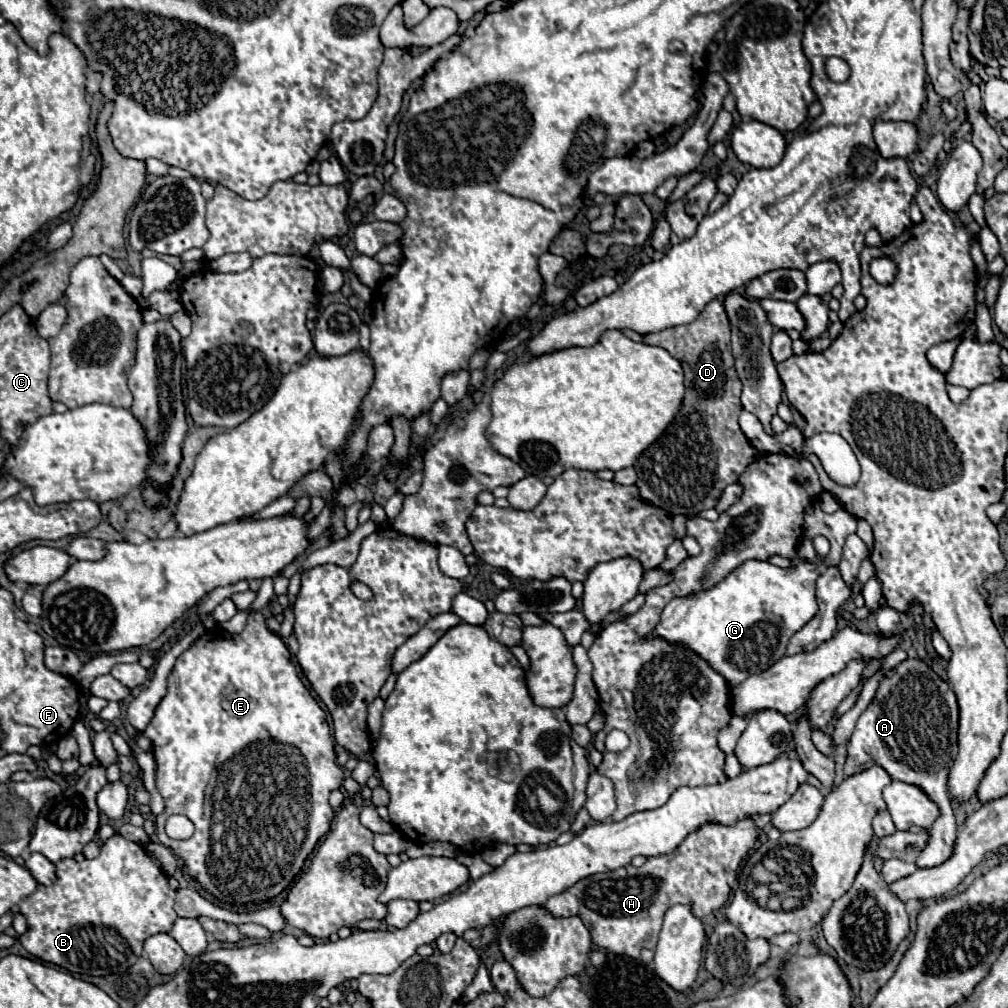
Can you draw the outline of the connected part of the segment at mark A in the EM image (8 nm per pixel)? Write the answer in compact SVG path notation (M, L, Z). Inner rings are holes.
M909 657L903 663L889 669L889 673L879 681L875 699L859 715L855 731L847 743L847 761L843 767L845 775L853 775L861 767L877 763L893 779L919 785L933 801L937 801L941 815L929 829L929 845L921 851L921 855L915 861L919 869L931 869L945 863L955 847L957 823L951 811L947 775L957 757L957 721L957 697L949 683L943 681L925 661Z

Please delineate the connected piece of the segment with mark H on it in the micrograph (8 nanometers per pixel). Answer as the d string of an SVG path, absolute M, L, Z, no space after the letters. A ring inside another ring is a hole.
M753 817L739 819L733 825L705 823L697 831L689 833L673 853L649 857L641 867L625 865L625 867L619 867L615 871L605 871L605 873L597 873L597 875L591 875L587 879L581 879L579 883L575 883L567 891L553 895L545 903L545 907L555 917L579 915L581 921L585 923L585 927L589 929L593 943L597 947L613 951L617 955L627 955L627 957L637 959L641 947L655 949L657 935L659 935L661 923L663 923L663 915L669 907L673 907L677 903L695 903L697 905L697 917L701 917L701 919L705 915L713 913L715 909L719 909L729 899L729 893L731 893L727 875L735 873L735 869L741 865L743 857L749 853L749 849L755 845L755 841L757 841L757 827L753 823Z

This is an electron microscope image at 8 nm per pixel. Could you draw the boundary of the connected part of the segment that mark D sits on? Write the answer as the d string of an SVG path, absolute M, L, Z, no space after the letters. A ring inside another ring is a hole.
M713 299L697 317L697 321L681 327L663 329L659 333L643 335L643 343L647 345L659 345L667 349L675 359L681 361L685 371L685 397L683 405L677 411L675 419L669 423L669 427L663 431L663 435L651 443L635 461L639 493L645 501L661 507L669 515L683 515L683 517L695 517L703 509L711 509L717 505L723 489L737 481L737 477L747 469L749 463L753 463L759 457L759 451L751 445L751 441L741 431L737 417L741 413L741 381L735 371L735 361L731 355L731 341L729 341L731 329L729 319L723 307L721 299Z

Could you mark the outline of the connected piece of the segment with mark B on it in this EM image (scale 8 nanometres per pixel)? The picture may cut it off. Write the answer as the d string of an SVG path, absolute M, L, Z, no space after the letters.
M113 835L105 841L105 845L101 847L101 853L97 859L85 859L85 861L75 861L75 859L65 859L65 861L57 861L55 863L55 871L57 871L57 881L49 887L45 885L37 885L35 893L25 897L21 903L19 903L19 911L23 913L25 921L27 921L27 931L19 937L21 945L37 959L41 961L47 961L47 963L53 963L53 965L59 965L63 969L67 969L69 973L75 973L75 975L105 975L105 973L121 973L125 969L129 969L129 965L133 965L139 957L141 957L141 951L143 951L143 941L155 933L169 933L171 927L173 927L173 921L177 919L177 913L173 911L173 899L175 899L175 891L169 887L169 877L165 875L163 869L159 869L151 857L145 853L145 849L129 839L123 839L121 835Z

